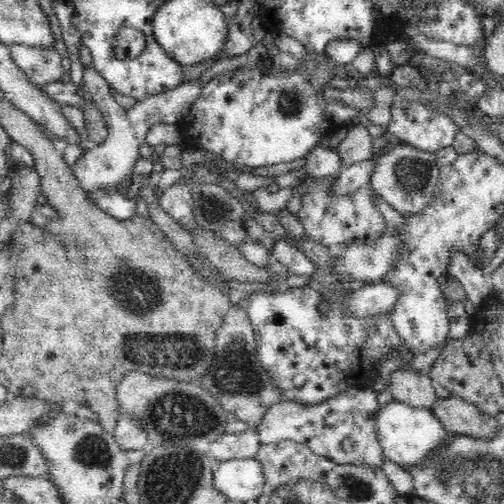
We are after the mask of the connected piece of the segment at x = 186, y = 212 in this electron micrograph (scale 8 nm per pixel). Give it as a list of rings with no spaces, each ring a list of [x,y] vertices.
[[[181,182],[168,187],[159,198],[160,205],[173,221],[179,222],[183,228],[196,228],[198,225],[193,216],[194,202],[189,187]]]

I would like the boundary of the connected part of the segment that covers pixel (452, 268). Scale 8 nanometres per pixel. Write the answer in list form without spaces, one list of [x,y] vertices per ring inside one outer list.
[[[456,252],[451,257],[447,272],[456,278],[463,286],[467,298],[474,303],[476,308],[481,308],[488,299],[490,290],[493,289],[492,281],[482,275],[482,271],[470,262],[464,252]]]

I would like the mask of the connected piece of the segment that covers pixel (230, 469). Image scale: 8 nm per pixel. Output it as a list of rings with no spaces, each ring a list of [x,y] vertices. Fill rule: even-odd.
[[[252,459],[216,460],[212,483],[228,501],[248,502],[262,496],[262,465]]]

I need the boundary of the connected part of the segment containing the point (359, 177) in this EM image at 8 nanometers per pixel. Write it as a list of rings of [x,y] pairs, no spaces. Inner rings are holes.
[[[365,160],[341,170],[331,187],[331,196],[350,196],[361,188],[367,188],[373,174],[374,160]]]

